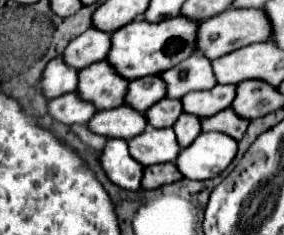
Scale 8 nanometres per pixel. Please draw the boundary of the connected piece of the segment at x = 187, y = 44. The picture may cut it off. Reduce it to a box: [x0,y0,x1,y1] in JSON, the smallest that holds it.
[106,16,198,80]

